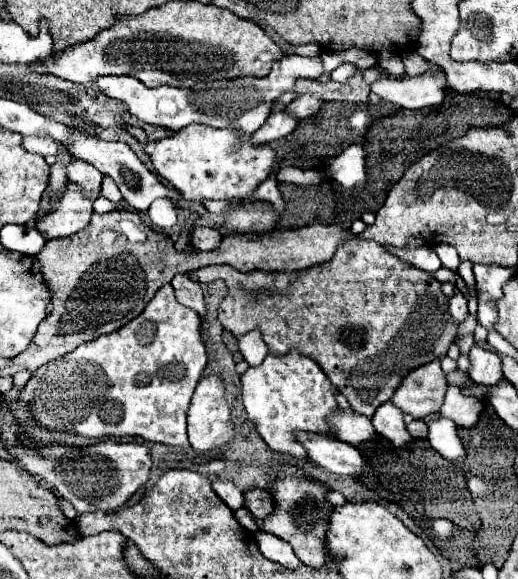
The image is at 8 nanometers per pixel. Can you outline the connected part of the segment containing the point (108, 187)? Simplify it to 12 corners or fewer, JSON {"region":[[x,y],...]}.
{"region":[[108,176],[102,180],[102,194],[112,202],[120,202],[120,194],[116,182]]}

